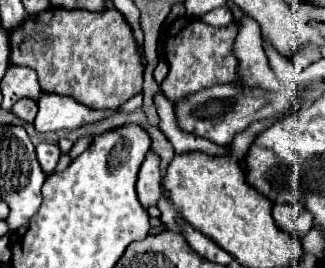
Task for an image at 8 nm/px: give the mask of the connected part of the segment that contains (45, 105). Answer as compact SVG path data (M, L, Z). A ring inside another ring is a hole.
M40 95L38 115L34 119L36 131L60 131L60 129L78 129L82 125L94 123L118 111L96 110L78 103L72 97L64 95Z

